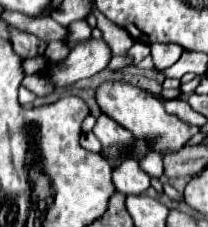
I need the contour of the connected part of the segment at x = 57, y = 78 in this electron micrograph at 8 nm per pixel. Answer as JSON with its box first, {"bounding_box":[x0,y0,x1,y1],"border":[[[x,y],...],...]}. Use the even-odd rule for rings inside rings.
{"bounding_box":[24,38,112,86],"border":[[[90,38],[88,42],[76,44],[70,54],[60,62],[50,62],[46,56],[26,58],[24,60],[24,74],[44,74],[54,86],[68,86],[82,78],[90,78],[104,70],[110,62],[112,54],[104,40]]]}

